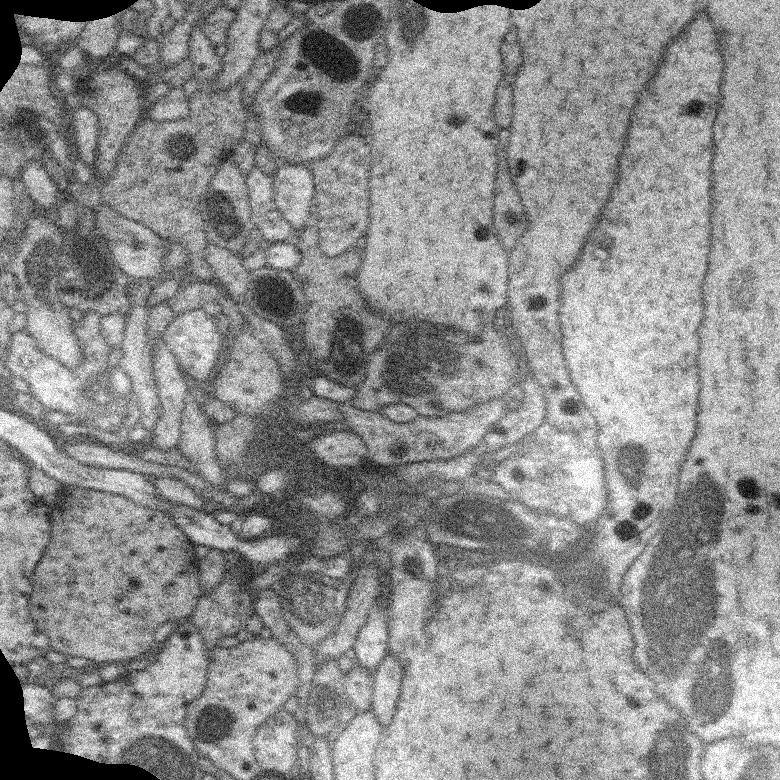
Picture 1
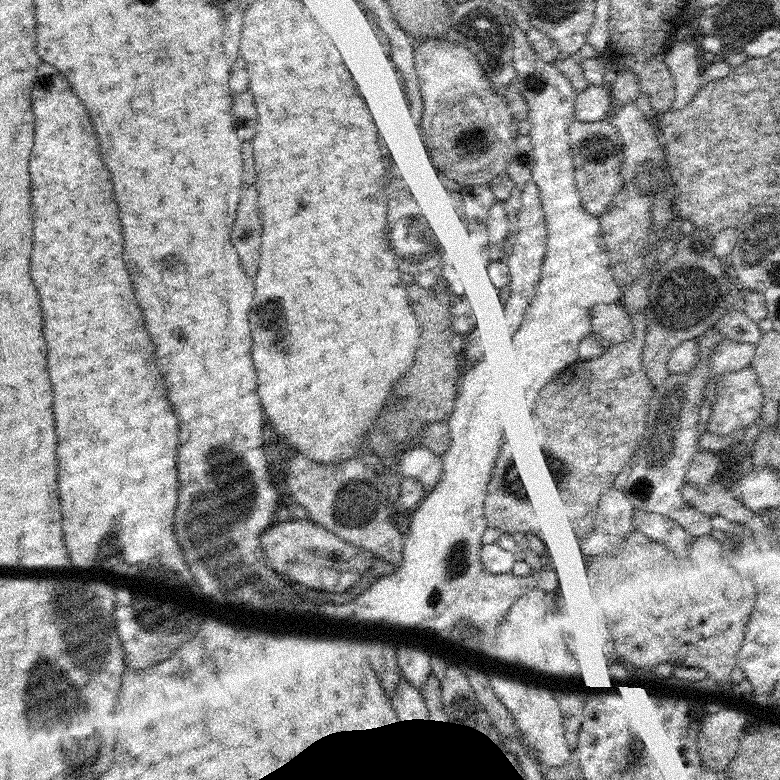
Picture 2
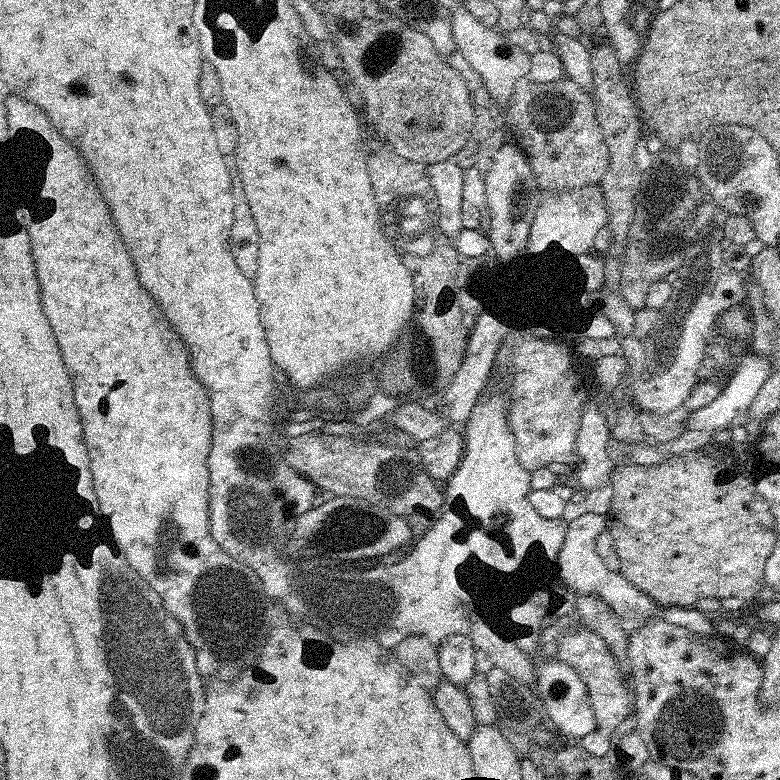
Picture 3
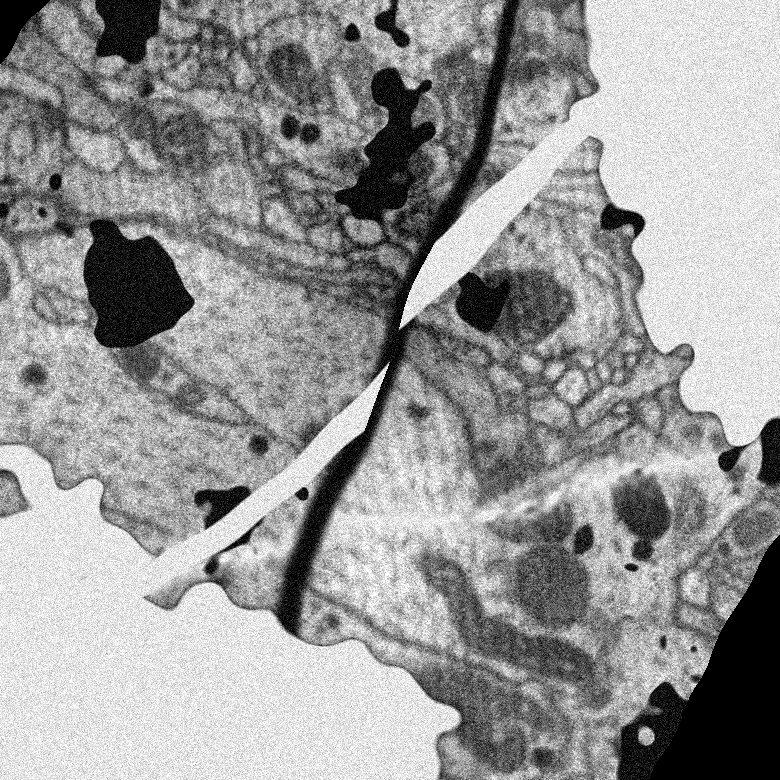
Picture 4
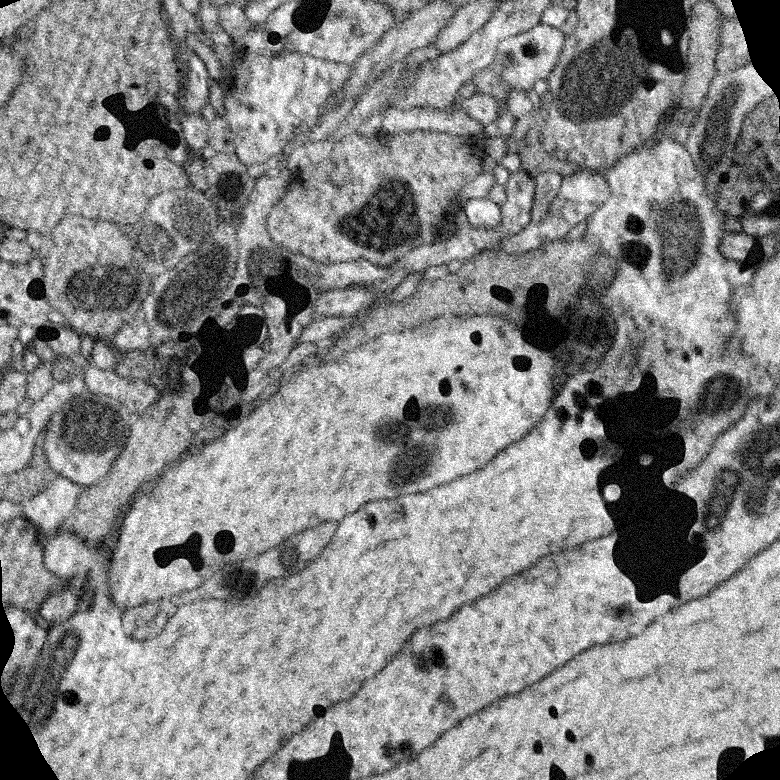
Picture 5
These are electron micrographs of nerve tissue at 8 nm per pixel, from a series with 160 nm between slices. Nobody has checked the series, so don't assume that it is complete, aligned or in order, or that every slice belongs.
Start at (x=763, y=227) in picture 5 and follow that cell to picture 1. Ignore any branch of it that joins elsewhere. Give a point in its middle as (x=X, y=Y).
(x=385, y=689)

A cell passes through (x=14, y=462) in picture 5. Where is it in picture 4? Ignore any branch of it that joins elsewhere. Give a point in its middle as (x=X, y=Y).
(x=328, y=146)

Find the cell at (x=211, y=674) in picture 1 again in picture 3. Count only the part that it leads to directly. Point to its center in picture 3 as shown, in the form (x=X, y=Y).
(x=612, y=696)

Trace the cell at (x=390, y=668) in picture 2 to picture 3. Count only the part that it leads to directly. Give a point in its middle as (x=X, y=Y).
(x=422, y=660)

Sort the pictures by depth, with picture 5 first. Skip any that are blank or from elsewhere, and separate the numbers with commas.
5, 4, 2, 3, 1

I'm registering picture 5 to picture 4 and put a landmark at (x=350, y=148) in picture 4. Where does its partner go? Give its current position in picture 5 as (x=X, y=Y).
(x=174, y=289)

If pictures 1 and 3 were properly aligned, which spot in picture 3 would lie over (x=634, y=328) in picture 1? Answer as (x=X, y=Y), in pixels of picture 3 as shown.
(x=138, y=374)

